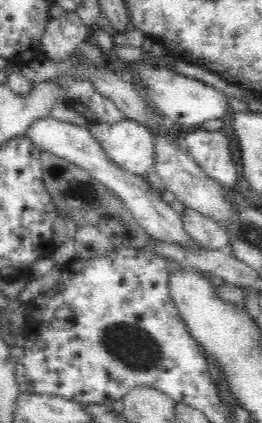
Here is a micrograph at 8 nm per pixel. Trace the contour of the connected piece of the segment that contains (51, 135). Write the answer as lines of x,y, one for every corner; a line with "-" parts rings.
46,117
31,124
27,128
25,135
42,151
48,151
59,156
68,162
76,164
80,168
88,171
94,179
102,183
112,194
116,195
130,213
136,219
136,223
152,239
158,241
166,241
168,243
178,243
178,245
197,246
195,241
187,234
183,227
183,221
178,213
164,203
161,195
155,193
146,178
132,174
131,172
122,170
118,165
115,165
102,150
98,141
93,137
90,129
86,129
80,125
60,122
51,117

